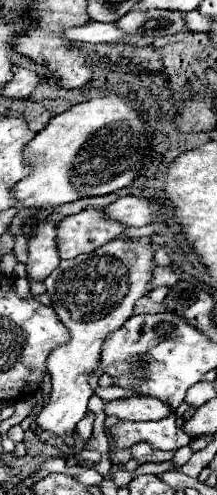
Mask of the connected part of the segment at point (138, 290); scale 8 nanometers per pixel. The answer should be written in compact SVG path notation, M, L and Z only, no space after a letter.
M116 238L94 252L80 254L72 260L62 260L60 266L44 280L52 308L60 322L70 330L72 340L58 346L48 356L52 392L48 396L50 400L36 416L36 426L62 438L66 446L74 446L76 424L86 416L88 400L92 396L88 374L98 368L102 342L132 316L136 300L148 294L146 286L154 266L154 246Z

